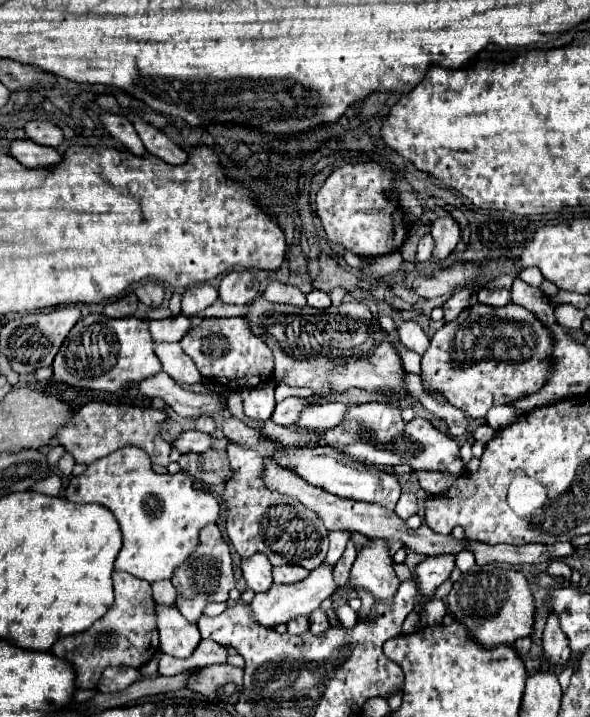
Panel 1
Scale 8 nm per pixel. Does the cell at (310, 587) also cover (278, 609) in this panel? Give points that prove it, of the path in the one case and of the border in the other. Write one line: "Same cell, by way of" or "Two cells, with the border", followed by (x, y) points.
Same cell, by way of (295, 599)

